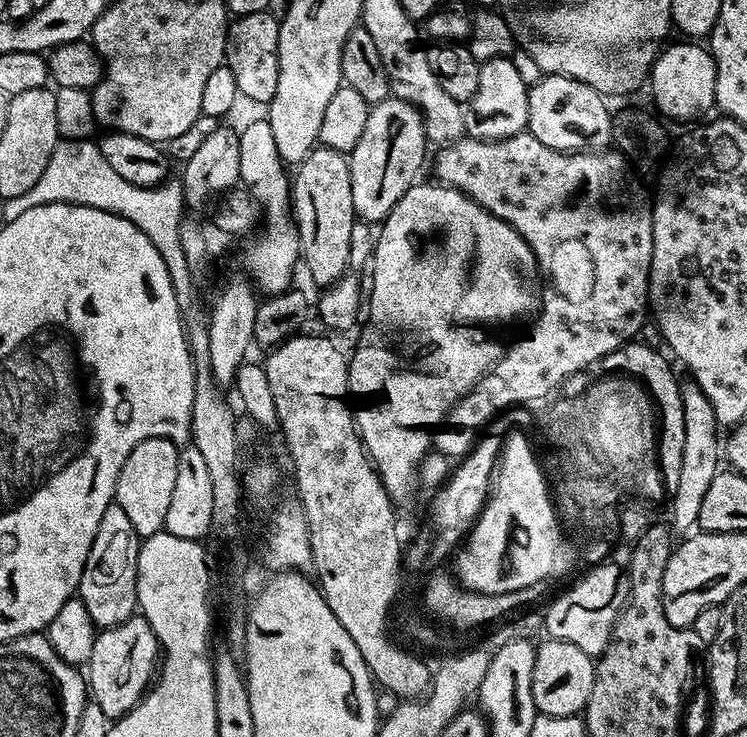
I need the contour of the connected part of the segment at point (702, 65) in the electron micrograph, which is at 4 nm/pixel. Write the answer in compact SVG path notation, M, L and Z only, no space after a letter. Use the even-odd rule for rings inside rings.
M680 43L684 44L670 45L665 52L661 51L652 62L650 73L652 100L656 103L655 111L665 121L692 120L691 122L696 122L707 117L709 115L707 112L713 111L716 103L716 63L711 51L705 45L704 48L700 45L703 43Z

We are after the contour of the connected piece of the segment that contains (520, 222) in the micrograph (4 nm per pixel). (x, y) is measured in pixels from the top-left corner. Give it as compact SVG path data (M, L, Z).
M525 130L505 140L461 138L443 145L437 152L440 153L436 156L435 179L466 193L478 206L514 226L536 255L543 283L548 283L548 289L542 292L532 336L509 347L491 372L452 407L446 423L435 433L435 451L449 458L463 458L497 414L513 406L531 405L531 400L540 400L547 392L555 393L567 375L591 369L591 364L599 365L605 356L639 337L636 335L644 324L644 316L646 320L650 312L648 279L654 226L649 197L648 200L644 197L643 186L635 180L629 161L619 151L559 152L542 146L538 138Z

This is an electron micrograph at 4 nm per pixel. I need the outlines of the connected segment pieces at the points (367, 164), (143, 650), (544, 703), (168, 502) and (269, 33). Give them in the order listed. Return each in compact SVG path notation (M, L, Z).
M389 96L373 105L357 146L349 153L351 193L357 217L365 223L381 223L402 194L419 179L428 150L424 120L412 104Z
M139 614L118 626L97 631L94 651L86 665L86 687L91 703L102 706L102 714L110 718L126 715L149 691L161 656L162 649L150 622Z
M551 638L537 647L534 658L534 706L542 716L578 716L590 702L590 694L596 681L593 657L586 655L578 646Z
M146 438L130 450L126 466L118 474L114 502L122 506L126 518L134 525L139 536L153 536L155 532L164 532L164 523L168 520L168 511L173 511L176 500L176 486L180 482L180 450L177 441L166 438Z
M266 12L237 16L228 25L228 37L224 47L224 63L234 74L234 82L238 82L238 90L246 101L253 100L256 104L267 106L271 104L274 94L278 90L278 34L280 20Z

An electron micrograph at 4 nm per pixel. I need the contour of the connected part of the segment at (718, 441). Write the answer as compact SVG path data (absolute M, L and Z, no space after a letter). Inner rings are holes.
M688 382L683 385L680 389L682 394L682 418L686 422L686 443L682 446L682 450L678 453L678 460L680 460L680 469L676 472L676 489L671 489L670 498L672 494L672 520L670 519L670 528L673 533L684 532L687 533L689 530L695 529L697 527L696 519L698 518L698 509L702 507L702 498L706 494L707 488L710 486L710 482L714 482L716 473L721 471L722 468L722 425L720 425L716 420L716 415L714 414L714 406L710 406L710 398L706 398L706 394L702 394L700 387L694 382Z

